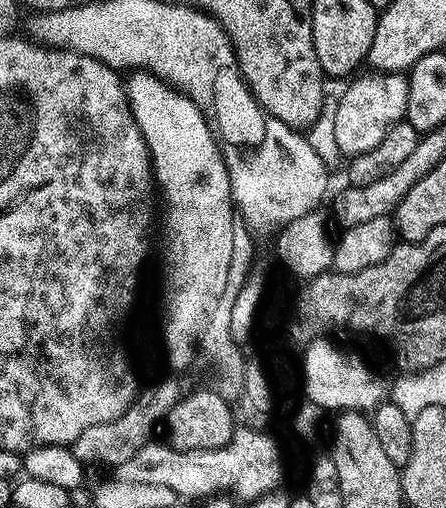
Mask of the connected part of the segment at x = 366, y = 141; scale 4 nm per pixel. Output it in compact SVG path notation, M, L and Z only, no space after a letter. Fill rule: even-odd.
M401 72L368 73L348 83L350 86L342 92L333 110L333 142L345 156L371 152L371 148L387 136L389 129L406 117L409 86L406 75Z

